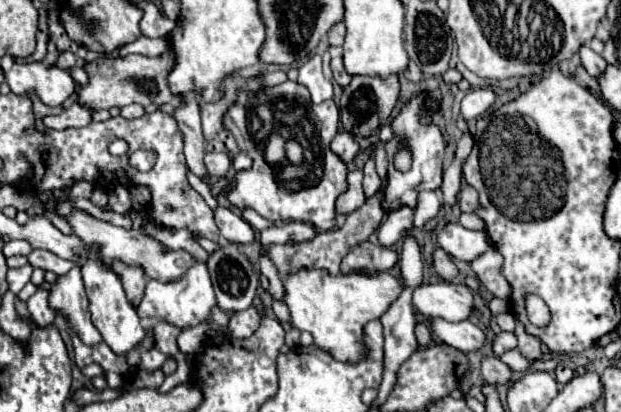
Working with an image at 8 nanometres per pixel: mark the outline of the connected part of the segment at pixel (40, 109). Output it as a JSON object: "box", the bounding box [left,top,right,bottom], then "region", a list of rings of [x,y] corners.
{"box":[25,94,64,132],"region":[[[26,94],[25,97],[29,98],[33,102],[33,110],[35,114],[35,124],[36,128],[40,132],[44,132],[45,125],[43,123],[43,118],[48,115],[49,113],[61,113],[64,111],[62,106],[51,108],[42,103],[42,101],[33,94]]]}

